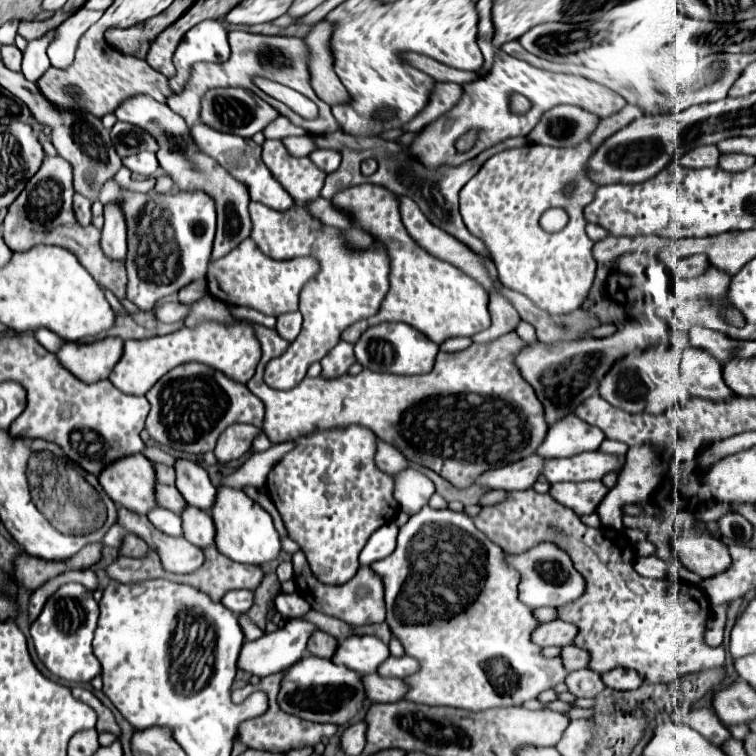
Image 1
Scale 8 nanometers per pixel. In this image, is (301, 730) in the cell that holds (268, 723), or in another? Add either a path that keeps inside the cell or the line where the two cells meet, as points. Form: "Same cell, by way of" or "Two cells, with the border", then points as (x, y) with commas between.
Same cell, by way of (272, 727)

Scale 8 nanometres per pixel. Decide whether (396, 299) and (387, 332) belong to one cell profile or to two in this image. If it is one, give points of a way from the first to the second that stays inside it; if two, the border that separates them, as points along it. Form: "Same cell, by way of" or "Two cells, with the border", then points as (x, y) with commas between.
Two cells, with the border (354, 345), (368, 327), (379, 325), (383, 322), (395, 321), (411, 325), (439, 346)

